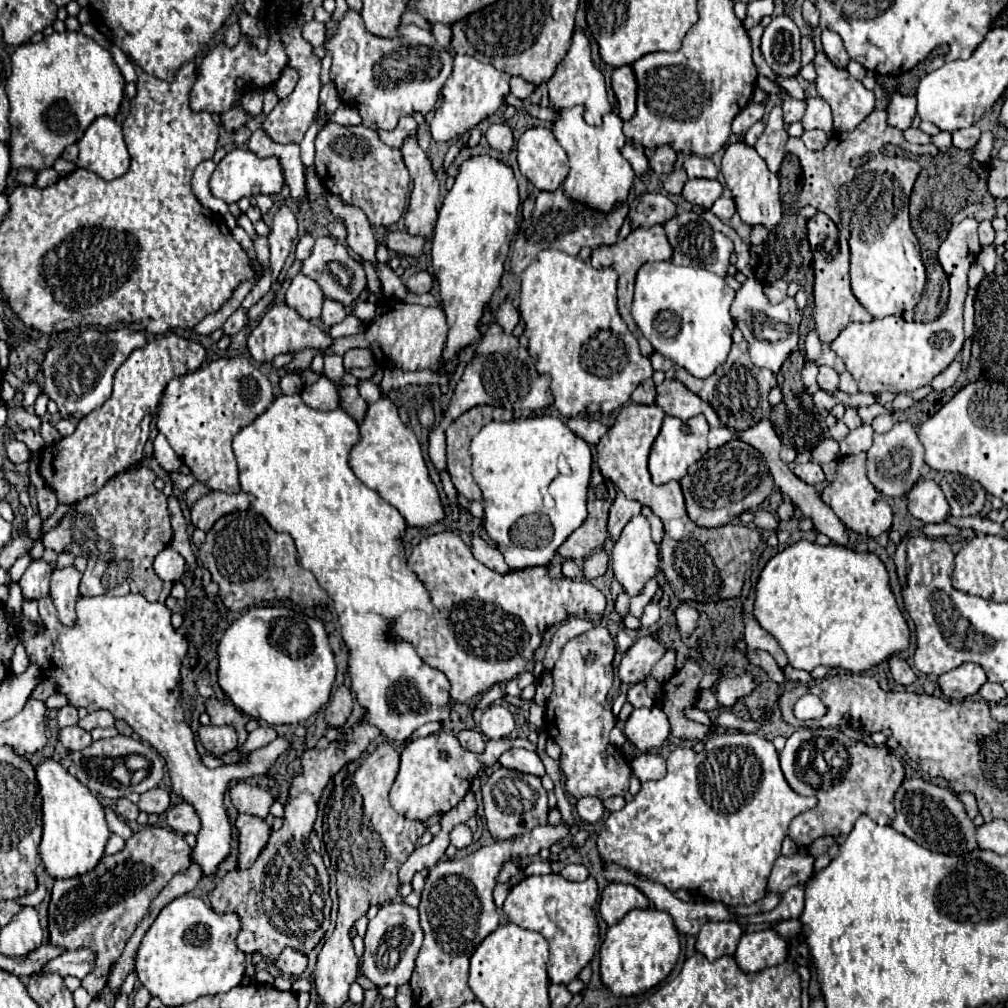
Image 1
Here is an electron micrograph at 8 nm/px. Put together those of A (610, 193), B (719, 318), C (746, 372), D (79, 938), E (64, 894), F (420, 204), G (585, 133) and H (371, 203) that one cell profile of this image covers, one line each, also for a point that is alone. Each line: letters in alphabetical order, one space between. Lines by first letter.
A G
B
C
D E
F
H

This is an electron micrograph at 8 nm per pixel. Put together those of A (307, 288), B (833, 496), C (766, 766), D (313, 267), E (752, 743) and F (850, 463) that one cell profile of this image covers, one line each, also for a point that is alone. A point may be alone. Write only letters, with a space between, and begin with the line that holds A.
A
B F
C E
D

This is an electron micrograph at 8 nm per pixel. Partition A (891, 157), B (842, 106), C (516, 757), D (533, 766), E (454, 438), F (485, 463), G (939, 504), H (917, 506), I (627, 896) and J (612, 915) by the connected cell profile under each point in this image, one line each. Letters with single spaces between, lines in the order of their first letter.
A
B
C D
E
F
G H
I J

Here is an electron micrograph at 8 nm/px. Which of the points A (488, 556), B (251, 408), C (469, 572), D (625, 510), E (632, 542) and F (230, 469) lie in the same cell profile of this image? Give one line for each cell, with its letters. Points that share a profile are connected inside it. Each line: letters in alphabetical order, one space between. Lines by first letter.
A
B F
C
D
E

